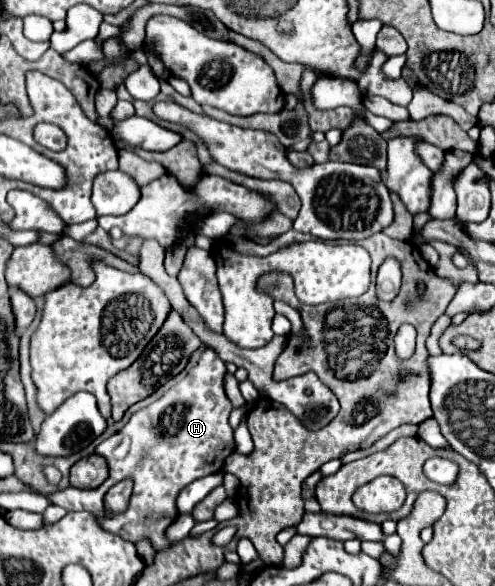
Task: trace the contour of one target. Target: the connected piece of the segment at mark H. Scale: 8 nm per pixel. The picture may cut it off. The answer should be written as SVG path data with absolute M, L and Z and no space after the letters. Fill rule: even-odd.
M206 345L200 361L184 375L184 379L170 387L158 401L134 413L118 433L96 447L96 453L106 459L110 469L110 477L100 487L90 491L68 487L52 493L48 499L66 511L92 513L98 525L126 541L148 537L156 551L168 547L164 531L176 519L176 497L182 487L194 479L222 471L224 459L234 451L234 431L228 425L234 407L222 389L224 373L224 361L210 345ZM126 477L134 479L130 505L122 513L110 513L104 505L104 495L112 485Z

